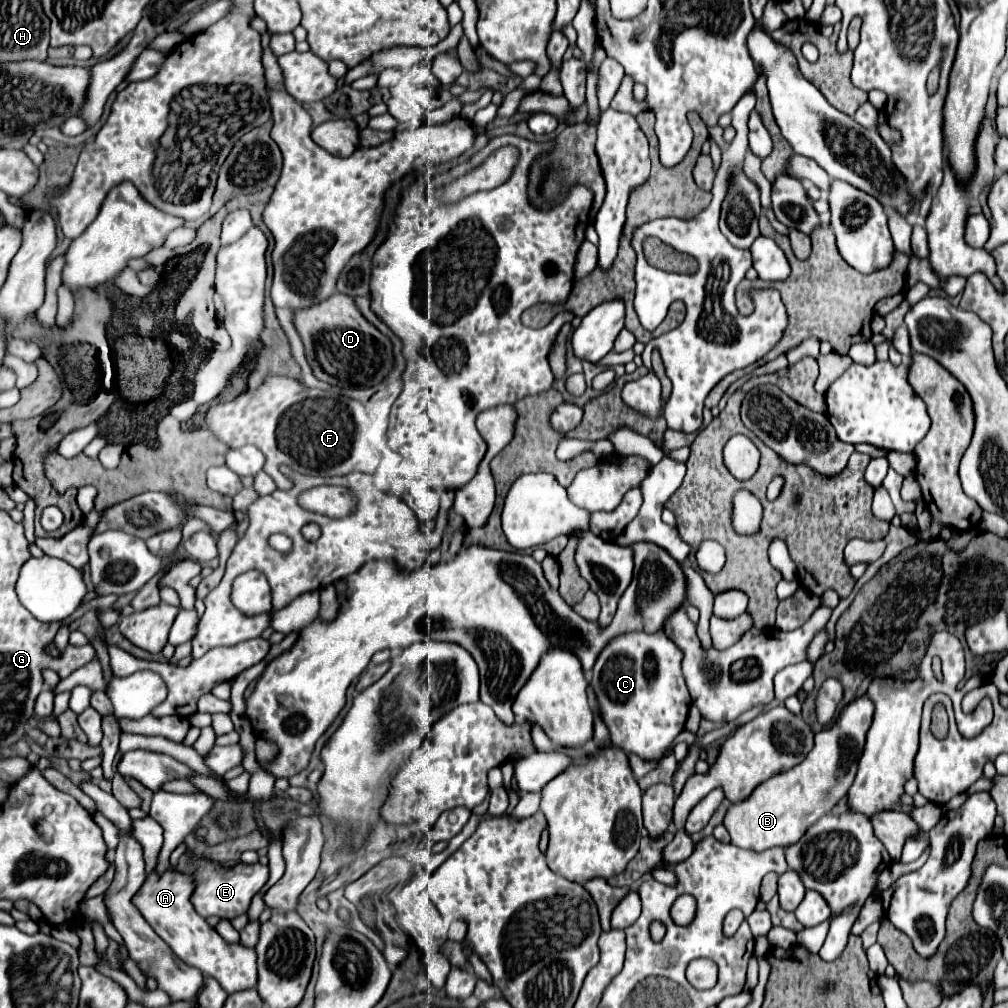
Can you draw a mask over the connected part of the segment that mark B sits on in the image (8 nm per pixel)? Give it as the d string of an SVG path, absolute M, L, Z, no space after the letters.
M868 697L852 701L838 713L830 727L816 733L816 745L800 765L760 783L748 799L732 803L724 815L724 827L730 833L730 843L740 849L760 853L772 847L786 849L788 845L800 841L810 825L828 815L832 807L846 797L858 771L872 713L874 705Z

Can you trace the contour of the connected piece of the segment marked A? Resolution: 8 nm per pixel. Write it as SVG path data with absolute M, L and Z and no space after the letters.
M154 869L144 885L132 897L134 907L150 923L150 927L172 947L172 951L192 967L202 969L204 975L218 979L226 993L236 993L256 987L256 949L244 947L242 943L224 941L214 927L196 913L190 897L194 895L196 883L192 875L168 869L162 875Z

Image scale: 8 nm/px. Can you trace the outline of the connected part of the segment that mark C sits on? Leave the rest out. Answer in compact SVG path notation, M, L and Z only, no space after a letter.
M630 631L614 637L600 653L594 663L592 675L592 689L598 699L600 715L610 731L612 745L620 747L626 753L636 753L646 761L660 761L668 749L668 745L684 731L684 723L688 717L688 709L692 705L688 687L682 675L682 651L664 635L658 633L644 633L644 631Z

